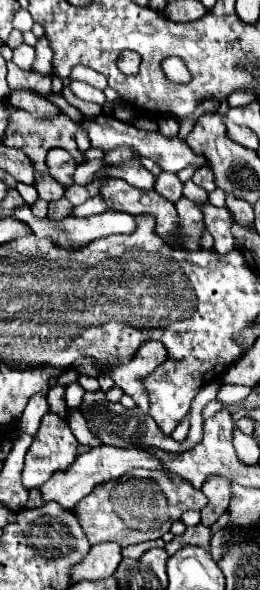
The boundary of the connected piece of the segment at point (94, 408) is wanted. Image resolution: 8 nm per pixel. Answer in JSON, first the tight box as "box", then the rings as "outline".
{"box":[80,391,202,453],"outline":[[[94,391],[94,393],[84,393],[82,405],[80,405],[80,413],[84,415],[92,435],[96,435],[104,445],[112,445],[112,447],[158,447],[170,453],[178,453],[178,451],[188,451],[196,445],[196,441],[202,439],[202,427],[200,427],[200,413],[196,413],[196,419],[192,419],[192,431],[186,437],[186,441],[178,443],[170,437],[166,437],[160,427],[156,427],[156,421],[148,415],[142,413],[140,409],[126,409],[120,403],[110,403],[106,399],[104,391]]]}

